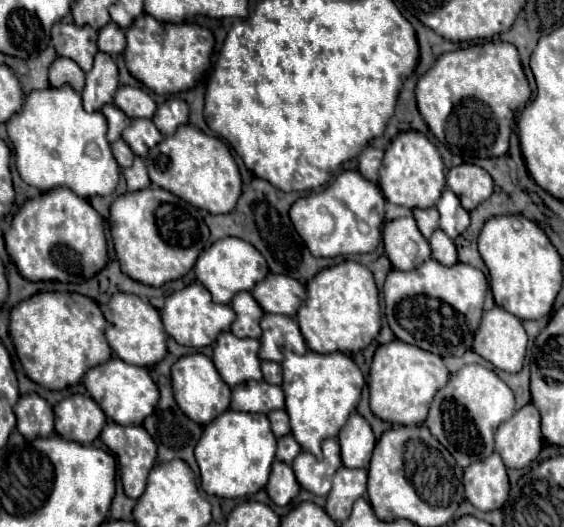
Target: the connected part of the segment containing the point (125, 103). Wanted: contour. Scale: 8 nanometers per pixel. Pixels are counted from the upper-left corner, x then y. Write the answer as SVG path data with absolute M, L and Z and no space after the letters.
M119 87L115 93L115 105L127 113L127 117L153 117L155 113L155 101L143 91L141 87Z

